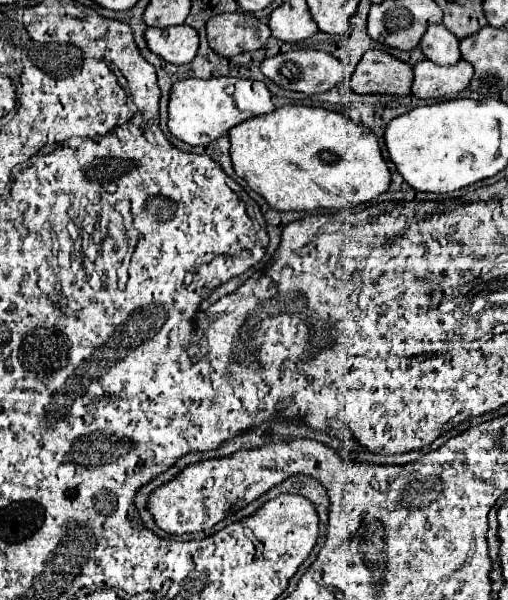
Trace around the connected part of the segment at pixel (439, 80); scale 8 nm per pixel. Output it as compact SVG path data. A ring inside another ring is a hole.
M425 59L413 67L413 73L415 79L411 93L419 99L437 99L443 95L459 93L469 85L473 77L471 65L463 59L451 67L435 65L433 61Z

